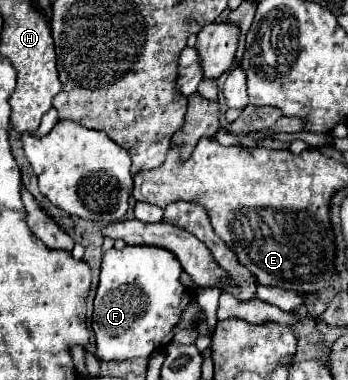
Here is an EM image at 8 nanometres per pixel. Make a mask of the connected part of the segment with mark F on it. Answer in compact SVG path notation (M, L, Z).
M126 245L124 249L110 249L102 257L100 285L94 299L94 317L92 329L96 335L96 357L100 361L126 361L136 357L150 357L158 349L164 349L178 329L194 329L198 315L202 313L196 295L192 295L180 283L182 267L172 251L152 245Z

